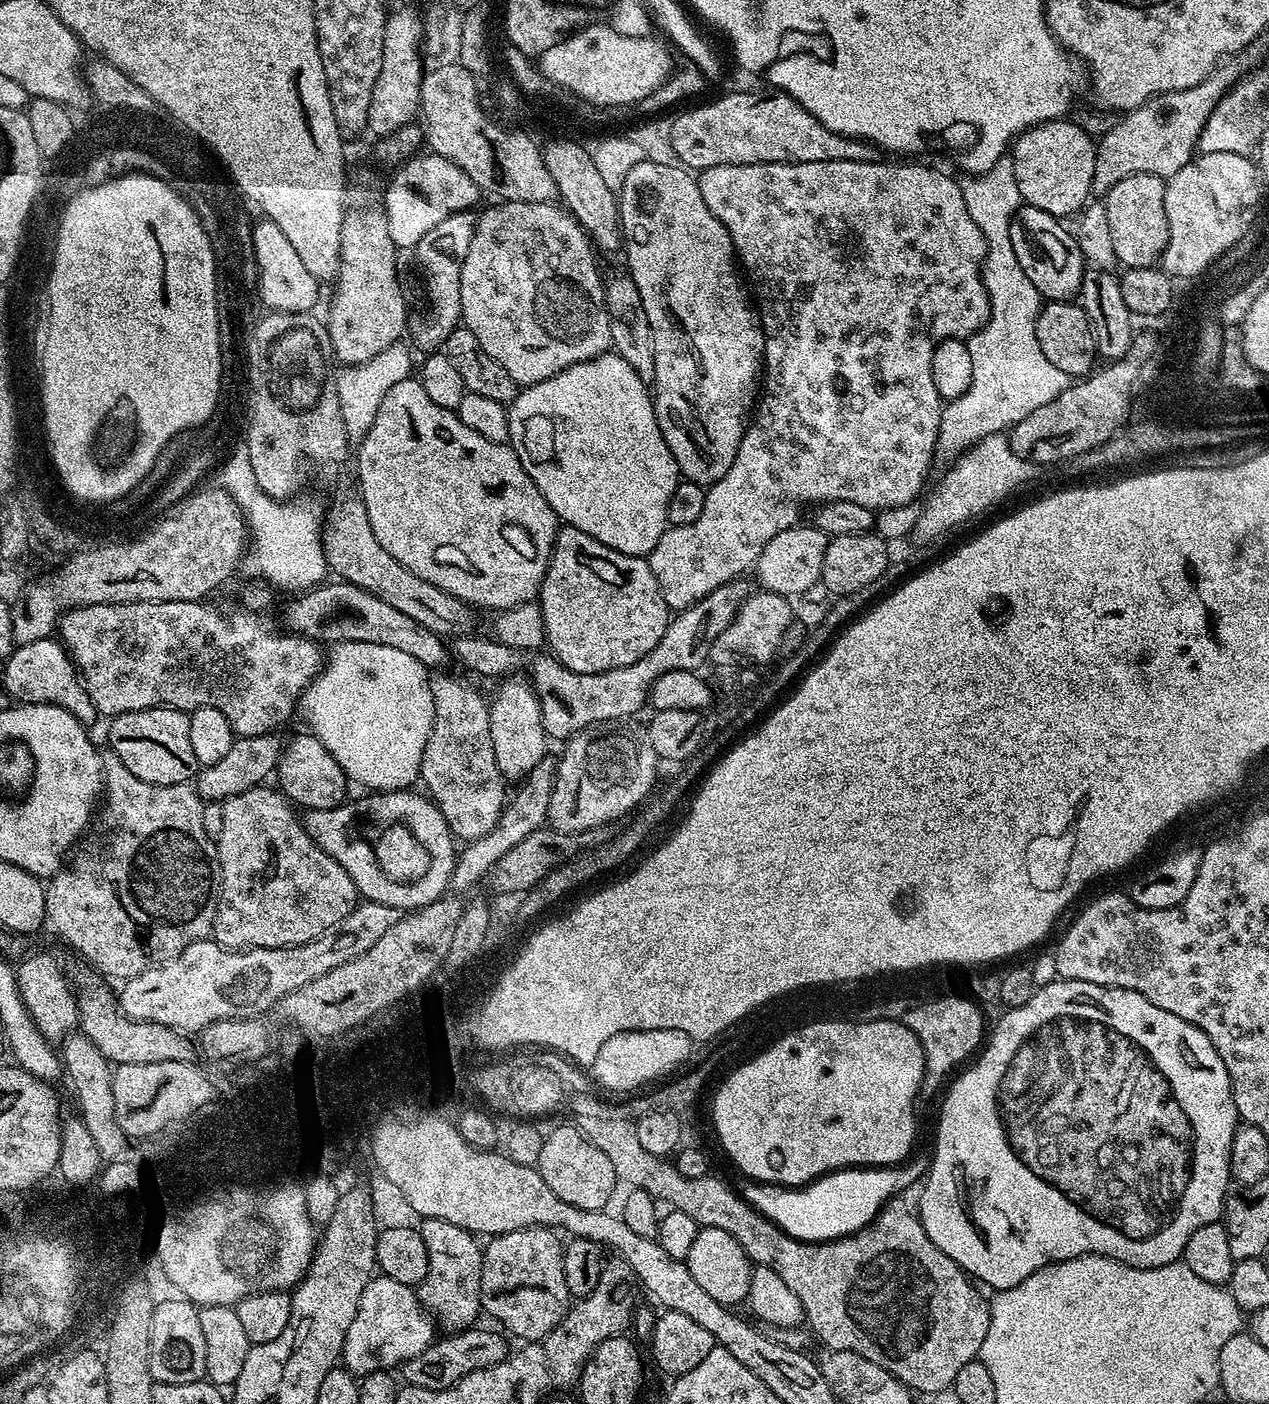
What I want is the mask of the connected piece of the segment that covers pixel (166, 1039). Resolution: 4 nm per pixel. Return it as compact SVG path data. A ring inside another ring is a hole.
M95 971L92 972L74 980L76 1004L80 1007L78 1024L84 1035L90 1038L90 1042L94 1042L94 1046L98 1046L98 1050L102 1050L102 1054L109 1062L117 1066L128 1063L191 1061L193 1059L192 1044L188 1041L191 1039L184 1032L161 1024L151 1024L145 1020L131 1020L129 1016L121 1012L117 993L111 992L103 984L105 981Z

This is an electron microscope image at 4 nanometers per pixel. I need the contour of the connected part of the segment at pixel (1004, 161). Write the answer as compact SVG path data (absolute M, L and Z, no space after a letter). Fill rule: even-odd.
M1004 155L990 170L979 174L964 174L958 183L962 190L962 198L966 198L966 210L970 210L970 218L974 218L978 230L984 235L984 263L980 269L980 279L983 280L988 291L990 314L982 328L973 336L969 336L966 343L970 350L970 359L974 366L974 378L970 378L970 390L962 394L962 398L954 398L943 405L940 414L938 442L936 443L935 459L940 463L953 463L962 453L976 445L982 438L999 435L1028 414L1034 414L1038 406L1046 406L1046 402L1054 402L1058 394L1068 388L1070 378L1046 354L1042 354L1042 346L1038 346L1036 320L1040 317L1042 297L1026 278L1026 270L1018 266L1018 258L1014 258L1014 246L1010 246L1010 226L1016 219L1016 211L1022 207L1018 178L1014 178L1014 162L1011 155Z

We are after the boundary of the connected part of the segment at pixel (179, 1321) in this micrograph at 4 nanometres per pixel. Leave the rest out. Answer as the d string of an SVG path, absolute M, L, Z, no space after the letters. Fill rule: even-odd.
M162 1299L155 1305L152 1318L152 1337L149 1346L149 1372L153 1381L162 1384L181 1384L205 1379L206 1337L202 1334L200 1308L191 1300Z

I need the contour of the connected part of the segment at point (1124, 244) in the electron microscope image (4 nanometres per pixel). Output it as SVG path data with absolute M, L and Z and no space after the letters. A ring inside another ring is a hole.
M1138 174L1122 178L1122 182L1115 184L1103 197L1114 254L1125 269L1151 268L1163 257L1164 248L1168 245L1168 219L1164 205L1165 185L1165 177Z

